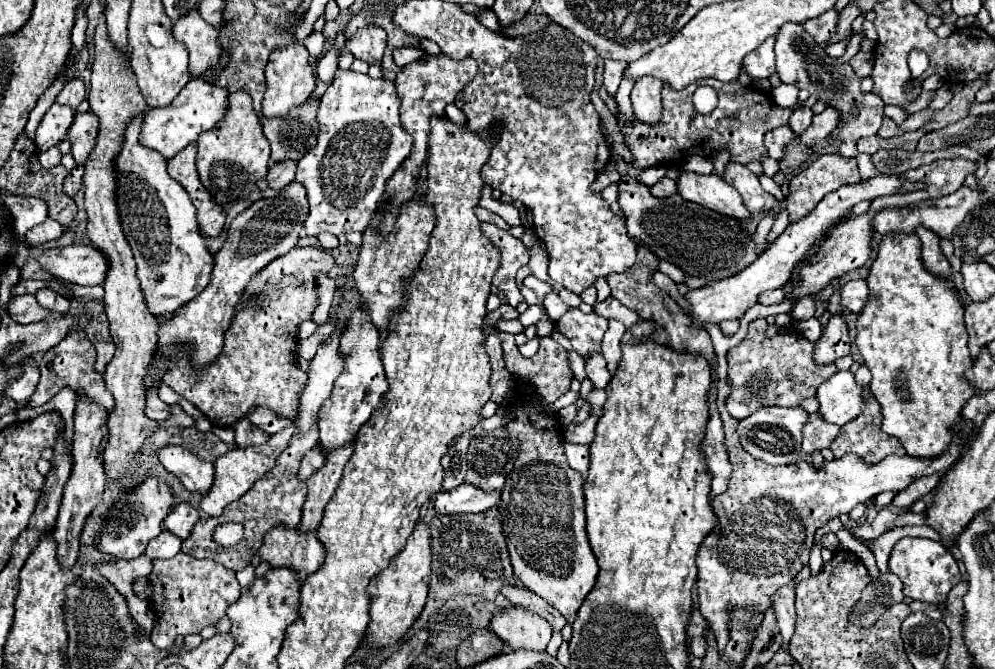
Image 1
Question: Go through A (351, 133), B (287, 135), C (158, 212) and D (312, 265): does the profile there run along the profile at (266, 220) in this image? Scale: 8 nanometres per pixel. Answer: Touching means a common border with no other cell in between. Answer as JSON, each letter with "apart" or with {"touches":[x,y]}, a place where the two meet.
{"A":{"touches":[306,200]},"B":"apart","C":{"touches":[201,290]},"D":{"touches":[238,301]}}

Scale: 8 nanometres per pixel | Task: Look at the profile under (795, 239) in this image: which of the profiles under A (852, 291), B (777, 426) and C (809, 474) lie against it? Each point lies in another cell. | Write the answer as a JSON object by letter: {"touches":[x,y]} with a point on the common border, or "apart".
{"A":"apart","B":"apart","C":{"touches":[747,310]}}

